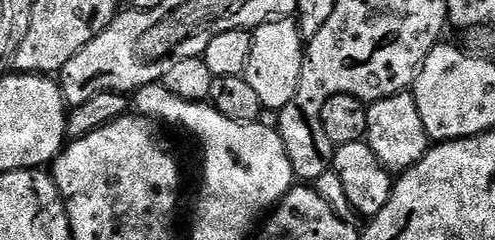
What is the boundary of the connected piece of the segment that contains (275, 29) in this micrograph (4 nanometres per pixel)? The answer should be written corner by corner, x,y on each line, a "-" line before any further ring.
293,17
270,19
252,32
251,57
247,61
245,80
259,97
266,112
279,113
295,97
299,89
299,77
303,73
306,40
301,38
301,29

